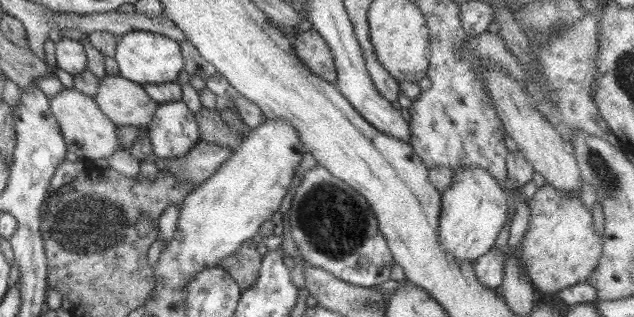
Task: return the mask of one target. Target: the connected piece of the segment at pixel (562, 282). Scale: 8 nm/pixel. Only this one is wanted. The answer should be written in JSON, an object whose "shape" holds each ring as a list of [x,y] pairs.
{"shape":[[[545,183],[529,199],[529,209],[530,218],[518,256],[532,286],[539,292],[553,294],[576,283],[585,283],[598,264],[602,240],[592,224],[592,213],[581,203],[579,193],[561,195]]]}

